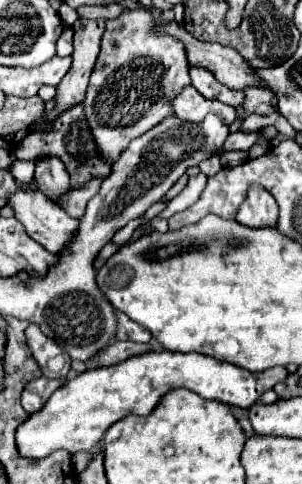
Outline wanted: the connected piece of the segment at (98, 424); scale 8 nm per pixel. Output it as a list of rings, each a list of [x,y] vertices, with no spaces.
[[[166,349],[150,351],[112,367],[86,369],[74,379],[68,379],[50,395],[40,411],[30,413],[28,419],[20,423],[16,429],[16,447],[18,453],[30,461],[40,461],[56,449],[66,449],[68,453],[88,451],[104,437],[112,423],[124,419],[130,413],[148,415],[164,393],[178,387],[192,389],[204,399],[216,399],[248,409],[266,389],[272,389],[278,381],[282,381],[286,373],[286,367],[272,367],[268,371],[252,373],[196,353],[170,353]]]

